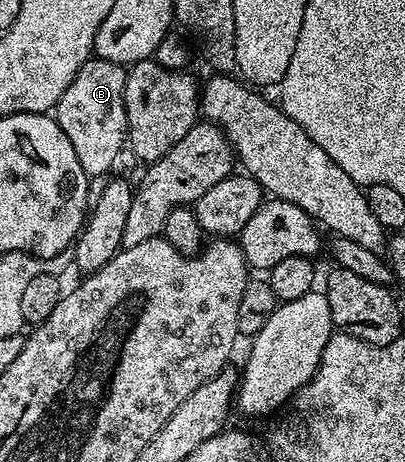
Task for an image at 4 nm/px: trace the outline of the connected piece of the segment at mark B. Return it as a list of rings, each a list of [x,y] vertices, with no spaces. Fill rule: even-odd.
[[[92,56],[76,72],[72,84],[64,88],[56,107],[56,117],[64,136],[72,140],[76,160],[87,176],[109,175],[114,161],[127,145],[126,113],[124,112],[124,84],[127,67]]]

